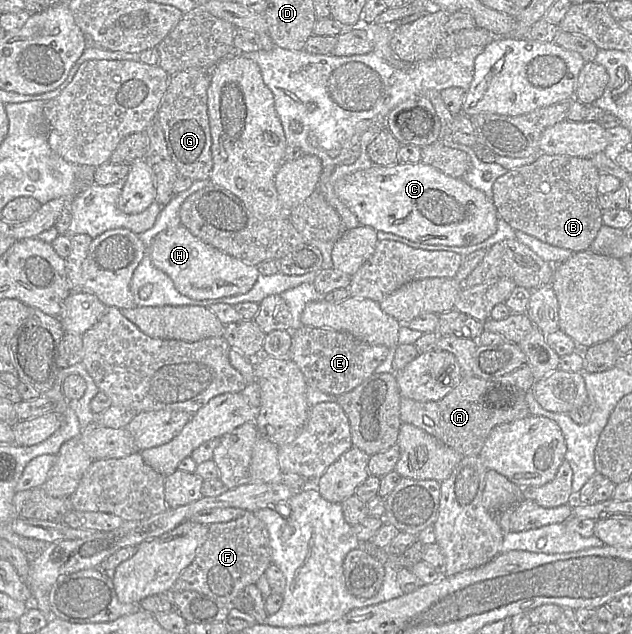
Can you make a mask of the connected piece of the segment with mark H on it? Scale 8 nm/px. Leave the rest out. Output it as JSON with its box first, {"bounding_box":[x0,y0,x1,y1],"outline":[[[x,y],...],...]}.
{"bounding_box":[148,224,260,300],"outline":[[[182,224],[157,234],[148,246],[148,254],[152,264],[173,280],[181,294],[196,300],[247,293],[260,275],[257,266],[204,243]]]}

